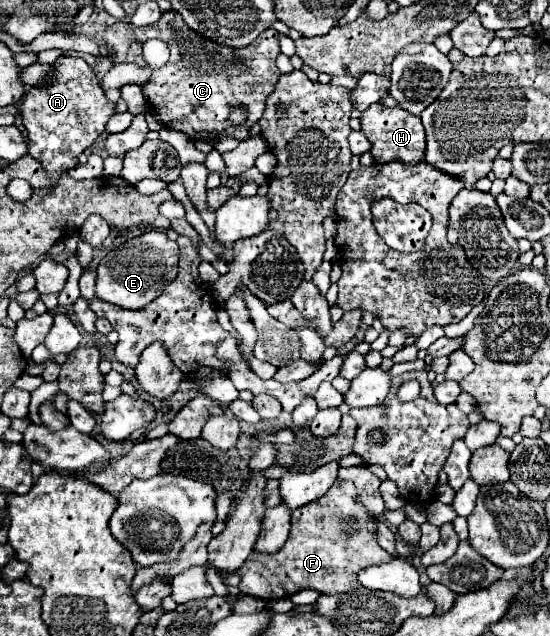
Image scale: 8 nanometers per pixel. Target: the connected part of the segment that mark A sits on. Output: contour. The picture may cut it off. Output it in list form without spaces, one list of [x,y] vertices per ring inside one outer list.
[[[60,56],[46,74],[42,86],[32,86],[20,102],[22,124],[28,134],[28,154],[42,162],[50,172],[52,182],[78,164],[78,154],[92,146],[104,132],[108,118],[114,114],[114,104],[106,98],[98,76],[82,58]]]

